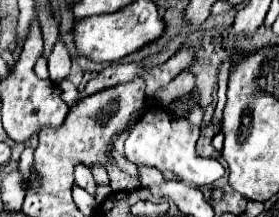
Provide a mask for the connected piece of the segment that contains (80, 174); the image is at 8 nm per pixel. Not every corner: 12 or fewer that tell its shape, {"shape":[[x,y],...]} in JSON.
{"shape":[[76,165],[74,179],[92,195],[96,181],[86,165]]}

